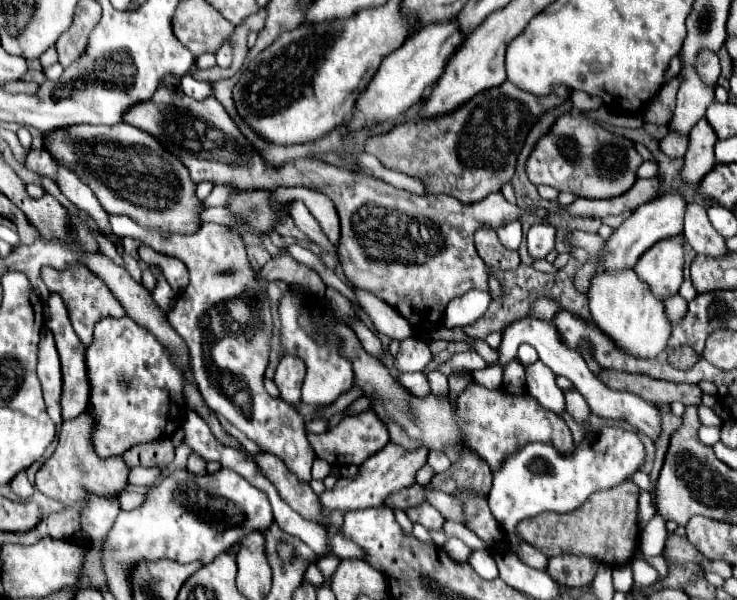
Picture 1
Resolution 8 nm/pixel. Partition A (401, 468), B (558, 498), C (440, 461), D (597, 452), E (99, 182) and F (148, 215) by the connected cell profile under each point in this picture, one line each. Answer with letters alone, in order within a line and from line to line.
A
B D
C
E F

